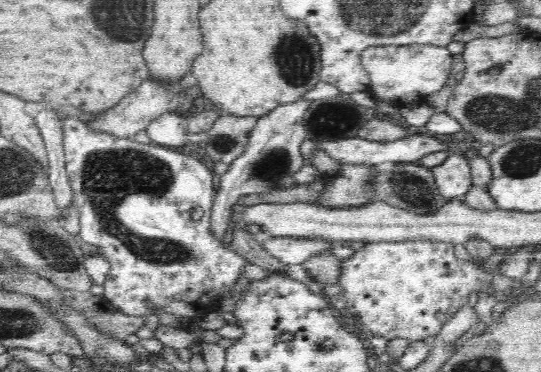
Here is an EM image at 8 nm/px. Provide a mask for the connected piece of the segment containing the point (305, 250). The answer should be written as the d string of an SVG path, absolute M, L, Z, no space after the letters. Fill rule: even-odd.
M274 237L269 241L262 243L263 249L271 255L276 256L278 260L284 263L303 264L310 257L324 254L335 247L336 241L330 239L292 239L284 237Z

